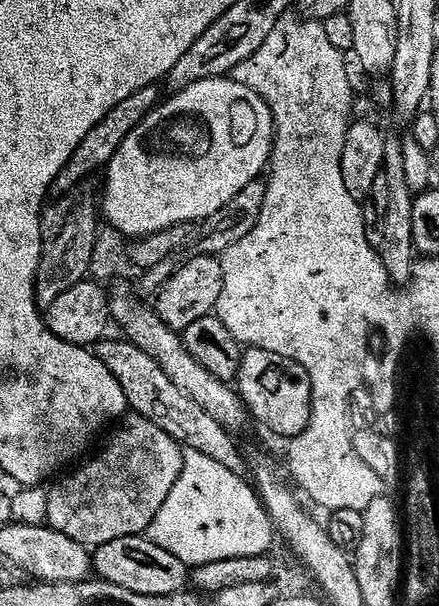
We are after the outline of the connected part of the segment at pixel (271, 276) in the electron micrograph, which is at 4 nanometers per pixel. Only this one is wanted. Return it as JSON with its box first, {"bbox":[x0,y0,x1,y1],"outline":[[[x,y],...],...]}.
{"bbox":[217,17,391,380],"outline":[[[299,17],[295,22],[286,22],[283,18],[273,31],[275,34],[269,32],[269,40],[265,40],[265,44],[261,44],[261,48],[253,56],[249,56],[249,60],[242,62],[233,71],[234,77],[254,86],[266,97],[267,103],[271,105],[271,113],[275,116],[275,136],[269,163],[271,179],[267,182],[267,191],[264,192],[263,202],[261,201],[259,206],[259,216],[255,219],[255,224],[249,233],[240,242],[228,246],[222,255],[223,291],[220,292],[217,306],[231,333],[244,343],[247,341],[247,344],[258,344],[264,348],[278,348],[295,356],[319,354],[324,346],[327,352],[333,352],[341,358],[363,358],[365,365],[368,366],[368,370],[365,371],[367,378],[373,380],[370,366],[375,361],[371,359],[369,352],[365,352],[365,348],[368,344],[375,346],[375,342],[391,342],[391,338],[371,338],[371,322],[379,322],[379,314],[391,314],[391,298],[387,298],[387,286],[383,286],[383,270],[386,265],[383,263],[382,253],[371,247],[371,242],[367,239],[367,222],[363,219],[362,208],[359,207],[360,199],[351,193],[343,175],[343,149],[347,139],[347,127],[353,121],[351,105],[355,102],[355,94],[351,91],[351,78],[347,75],[347,62],[343,59],[342,52],[335,47],[336,39],[332,37],[328,27],[322,21],[304,20]]]}

